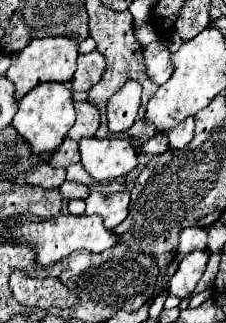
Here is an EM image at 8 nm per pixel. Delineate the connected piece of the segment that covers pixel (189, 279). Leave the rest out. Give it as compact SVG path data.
M192 252L188 254L180 264L176 274L170 278L170 296L176 296L180 300L190 298L194 294L196 284L200 282L208 262L208 252Z

